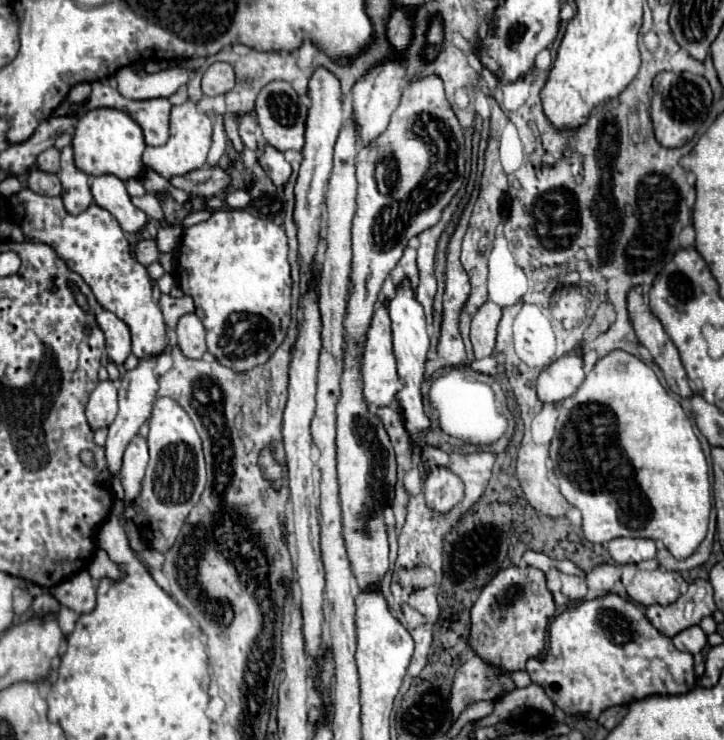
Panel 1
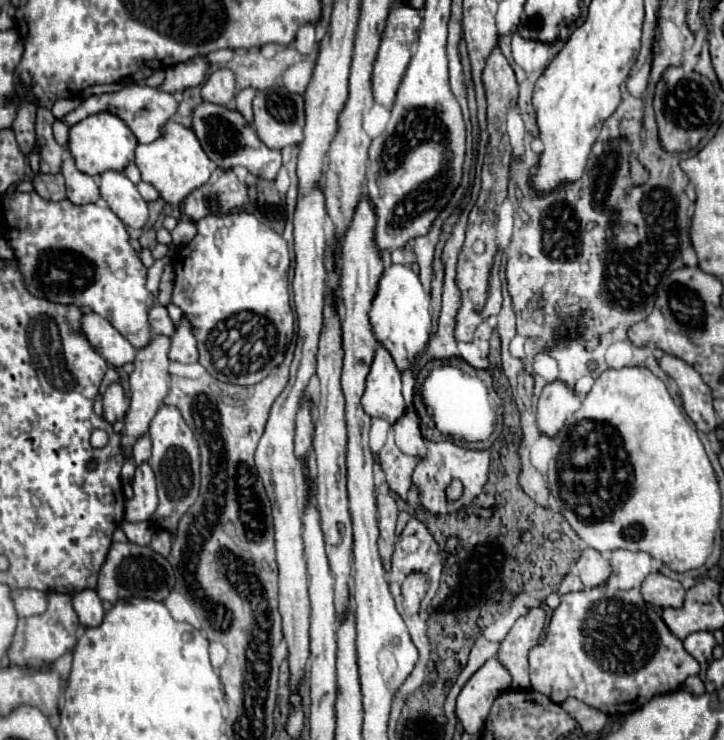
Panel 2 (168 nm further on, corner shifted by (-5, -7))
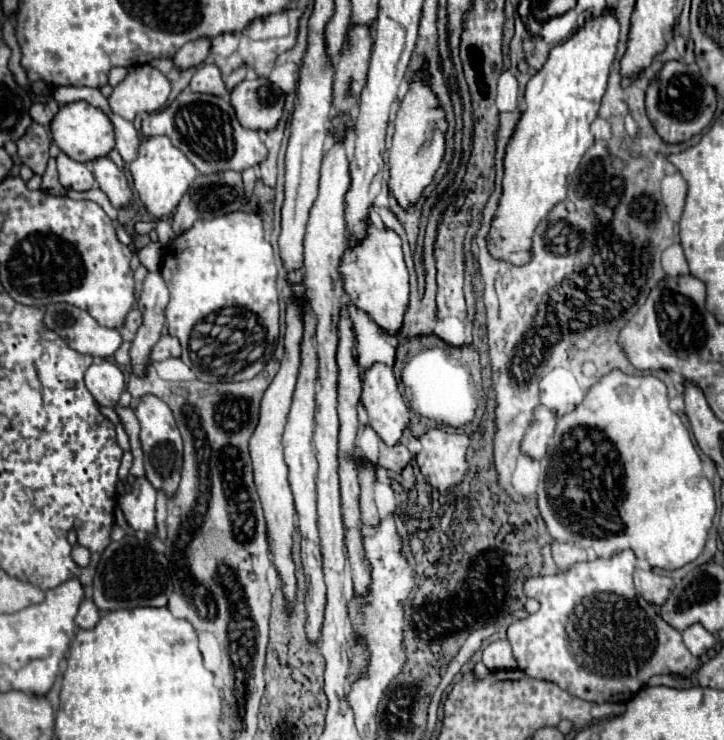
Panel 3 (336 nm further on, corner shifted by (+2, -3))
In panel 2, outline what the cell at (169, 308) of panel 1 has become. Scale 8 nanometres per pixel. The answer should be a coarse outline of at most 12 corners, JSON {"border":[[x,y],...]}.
{"border":[[162,304],[150,310],[154,334],[172,336],[176,326]]}

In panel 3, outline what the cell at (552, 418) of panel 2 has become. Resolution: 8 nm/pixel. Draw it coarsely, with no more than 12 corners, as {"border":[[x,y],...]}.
{"border":[[537,406],[533,424],[521,440],[521,452],[541,460],[553,436],[555,414]]}

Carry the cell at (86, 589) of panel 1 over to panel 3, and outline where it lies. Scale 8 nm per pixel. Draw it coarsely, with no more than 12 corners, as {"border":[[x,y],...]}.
{"border":[[91,598],[81,602],[75,624],[91,630],[99,622],[99,610]]}

